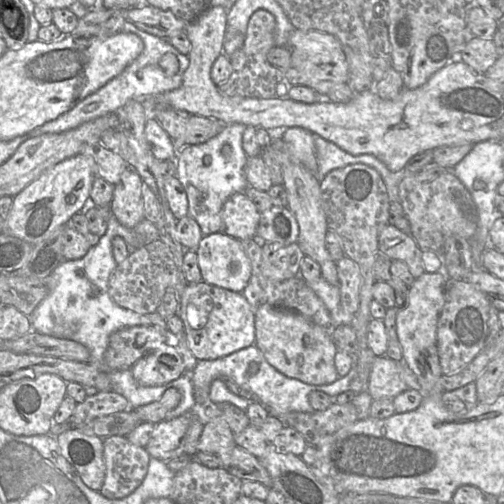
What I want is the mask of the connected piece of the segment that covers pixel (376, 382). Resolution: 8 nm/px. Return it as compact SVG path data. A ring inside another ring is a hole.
M386 355L376 357L371 368L367 391L372 399L391 398L409 389L404 379L401 361L395 361Z

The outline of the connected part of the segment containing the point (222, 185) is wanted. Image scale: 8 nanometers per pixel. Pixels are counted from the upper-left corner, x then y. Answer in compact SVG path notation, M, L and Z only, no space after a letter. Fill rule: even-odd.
M237 123L226 124L221 132L215 137L201 144L183 146L177 153L175 159L177 166L176 177L180 181L187 194L188 215L194 218L198 223L203 236L216 232L224 232L224 224L221 218L223 204L234 193L244 192L244 190L249 187L245 177L247 156L242 146L242 136L245 127L245 125ZM225 145L229 145L231 147L232 152L229 156L224 156L222 154L222 148Z

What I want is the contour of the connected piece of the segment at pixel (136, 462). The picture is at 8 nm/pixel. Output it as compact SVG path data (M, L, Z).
M126 436L103 439L105 479L99 492L108 499L122 499L144 480L150 461L145 448L132 444Z

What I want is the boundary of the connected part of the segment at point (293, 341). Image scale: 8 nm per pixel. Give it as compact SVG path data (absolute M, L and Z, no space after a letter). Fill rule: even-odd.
M270 304L255 309L255 344L267 362L283 375L310 385L335 382L339 375L335 367L337 348L325 331L301 314Z

